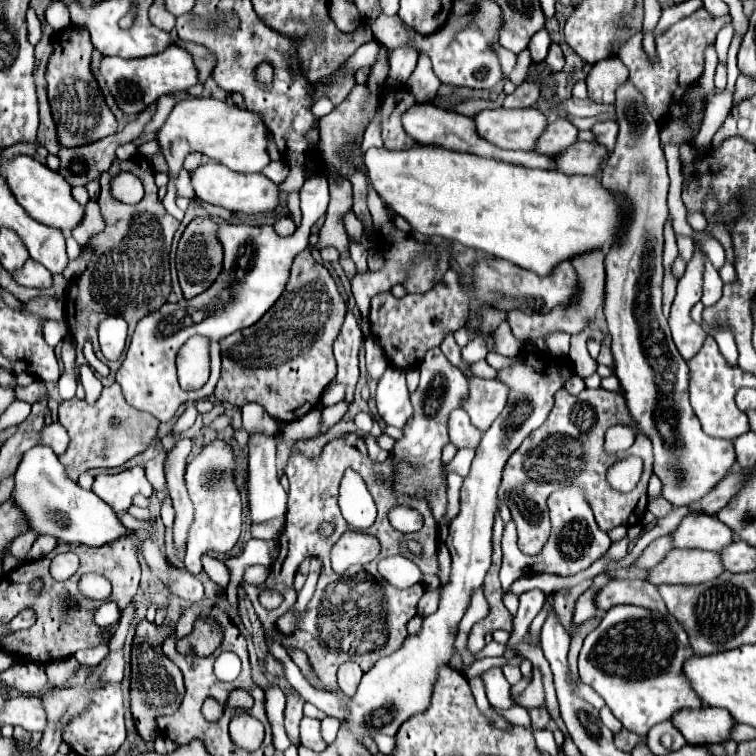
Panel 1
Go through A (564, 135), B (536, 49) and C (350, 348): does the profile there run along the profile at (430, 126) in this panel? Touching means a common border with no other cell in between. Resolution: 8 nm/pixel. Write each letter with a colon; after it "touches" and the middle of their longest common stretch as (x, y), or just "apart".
A: touches (543, 153)
B: apart
C: apart

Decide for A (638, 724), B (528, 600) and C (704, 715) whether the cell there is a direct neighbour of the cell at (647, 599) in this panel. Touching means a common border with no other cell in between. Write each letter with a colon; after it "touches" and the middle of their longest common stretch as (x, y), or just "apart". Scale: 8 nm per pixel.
A: touches (635, 605)
B: apart
C: apart

